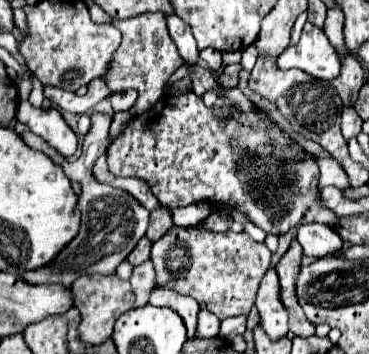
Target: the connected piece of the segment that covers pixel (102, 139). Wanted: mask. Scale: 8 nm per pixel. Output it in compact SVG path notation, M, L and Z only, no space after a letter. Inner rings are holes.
M93 112L91 128L83 140L81 158L75 162L67 162L63 156L53 158L53 162L63 168L63 172L69 180L81 182L81 186L83 186L83 192L79 196L81 230L79 230L77 238L73 238L73 242L63 248L63 252L55 258L53 264L33 270L33 272L25 272L23 278L27 282L31 282L31 284L63 284L65 288L69 288L73 284L73 280L79 278L81 274L113 274L115 268L131 254L131 250L135 248L139 238L145 236L151 212L147 208L143 208L131 194L97 182L91 172L95 160L107 150L109 126L111 126L111 116L107 116L103 112Z

